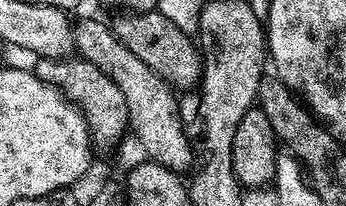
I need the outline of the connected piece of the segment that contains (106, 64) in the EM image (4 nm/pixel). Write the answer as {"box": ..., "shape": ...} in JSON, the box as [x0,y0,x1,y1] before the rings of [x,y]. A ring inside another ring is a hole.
{"box":[72,20,195,173],"shape":[[[81,20],[72,25],[73,46],[76,55],[82,60],[91,62],[103,70],[123,90],[123,98],[127,102],[127,114],[129,115],[128,131],[133,132],[135,139],[141,143],[141,148],[146,152],[148,159],[155,164],[161,164],[164,168],[170,168],[175,173],[184,173],[184,168],[189,163],[194,163],[195,152],[191,147],[191,141],[181,126],[181,114],[179,100],[174,89],[159,79],[154,72],[135,54],[127,50],[117,40],[110,25],[100,24],[97,20]]]}

